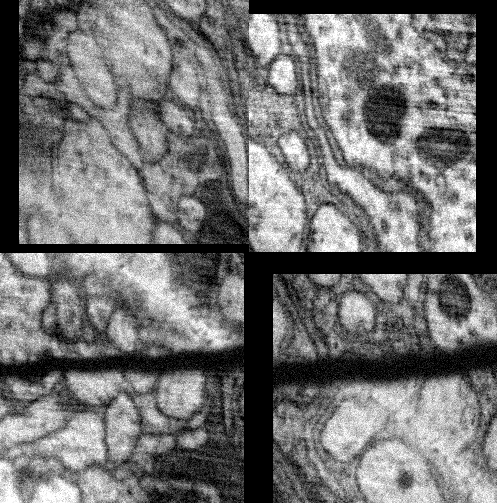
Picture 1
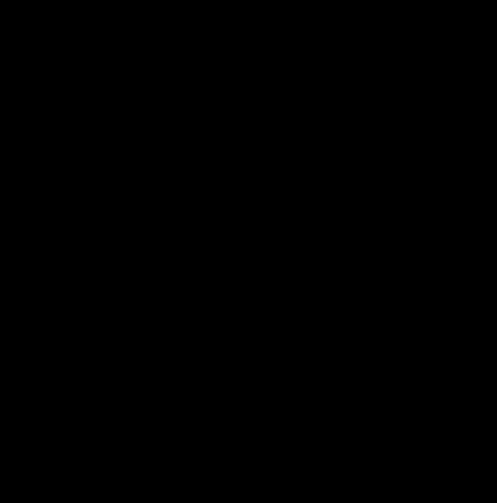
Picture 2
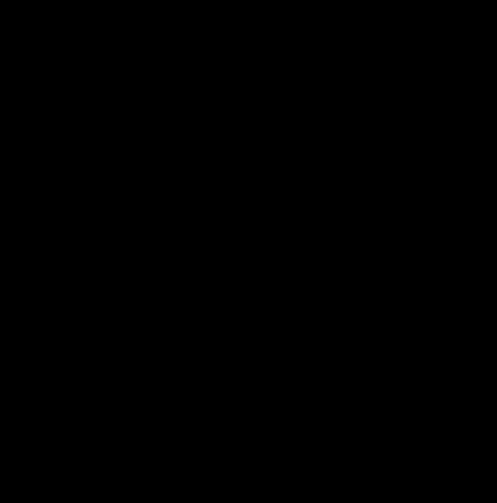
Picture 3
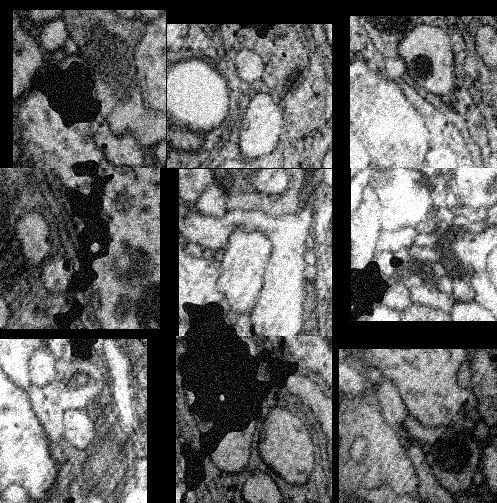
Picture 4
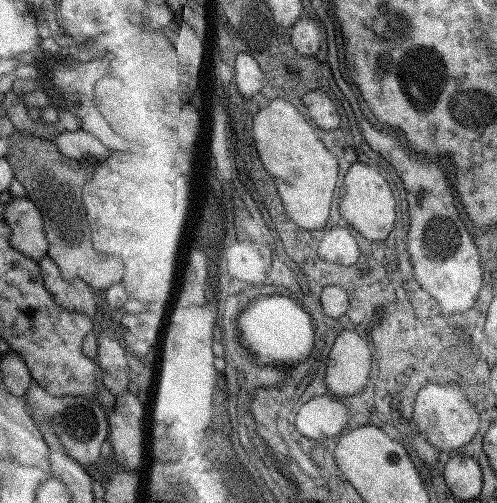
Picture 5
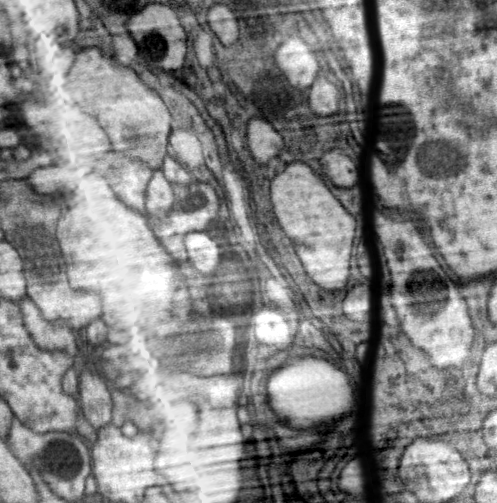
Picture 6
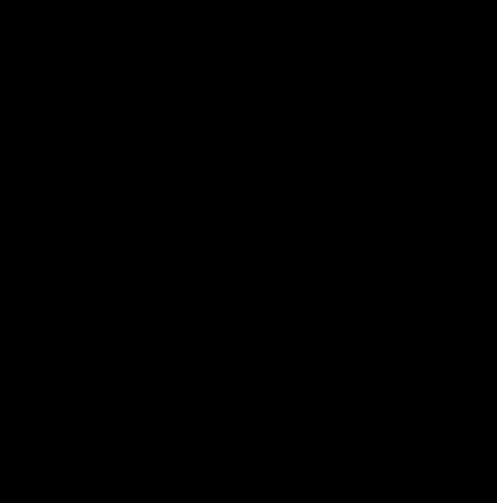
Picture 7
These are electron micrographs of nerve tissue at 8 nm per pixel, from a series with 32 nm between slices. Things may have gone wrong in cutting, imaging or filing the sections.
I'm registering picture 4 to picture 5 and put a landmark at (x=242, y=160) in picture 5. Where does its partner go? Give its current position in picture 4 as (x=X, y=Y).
(x=142, y=408)

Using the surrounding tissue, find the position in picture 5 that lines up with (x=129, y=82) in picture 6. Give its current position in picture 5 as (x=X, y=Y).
(x=160, y=48)

